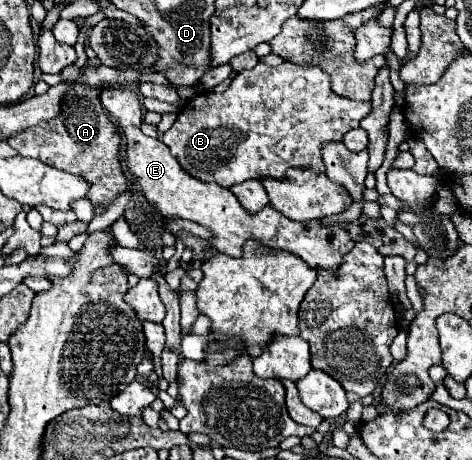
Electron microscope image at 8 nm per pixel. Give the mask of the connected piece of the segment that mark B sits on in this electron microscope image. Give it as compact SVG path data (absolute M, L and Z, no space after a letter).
M285 61L279 67L257 63L253 69L237 73L227 91L205 91L195 95L161 139L189 175L195 175L201 181L215 181L221 187L231 187L243 179L283 179L287 167L311 167L315 173L323 173L321 143L341 141L343 133L359 127L359 121L369 113L371 101L353 101L335 95L331 91L331 79L319 67L291 61Z

